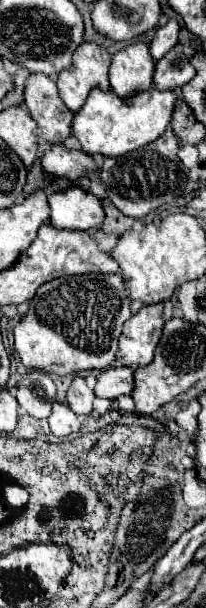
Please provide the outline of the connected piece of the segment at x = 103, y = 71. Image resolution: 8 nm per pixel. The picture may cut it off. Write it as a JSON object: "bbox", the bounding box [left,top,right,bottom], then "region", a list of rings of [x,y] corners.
{"bbox":[57,42,111,112],"region":[[[83,42],[75,50],[71,66],[59,72],[57,78],[59,98],[63,100],[63,104],[69,110],[77,112],[85,104],[93,88],[109,90],[109,78],[107,78],[109,64],[111,56],[107,48],[97,46],[93,42]]]}

